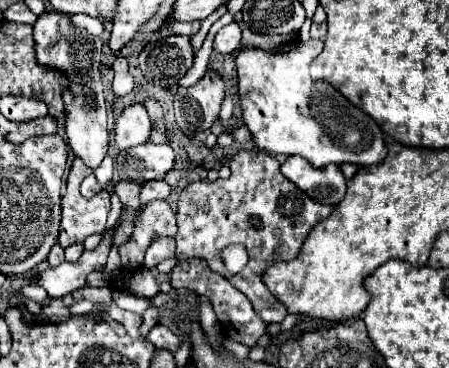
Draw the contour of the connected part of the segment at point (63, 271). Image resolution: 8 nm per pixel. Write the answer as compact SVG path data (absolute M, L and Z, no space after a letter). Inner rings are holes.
M119 221L103 233L103 239L97 245L97 249L85 251L83 257L79 257L79 261L75 261L75 263L63 261L59 267L45 269L43 273L39 273L39 286L43 287L52 298L62 298L77 289L83 288L85 277L91 271L105 267L117 227L119 227Z

